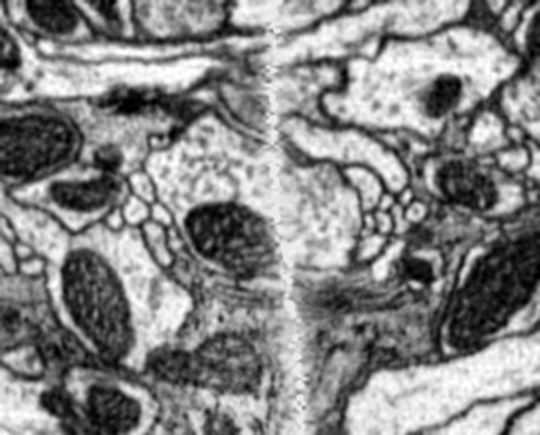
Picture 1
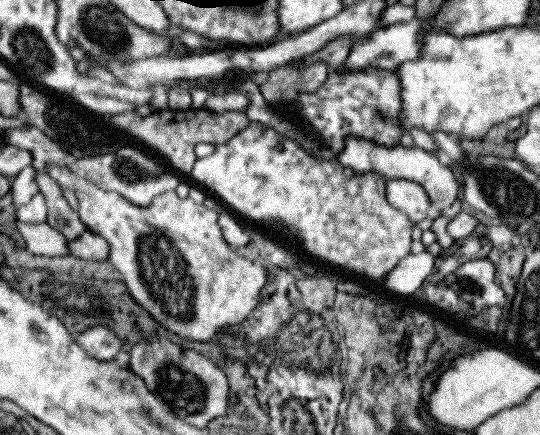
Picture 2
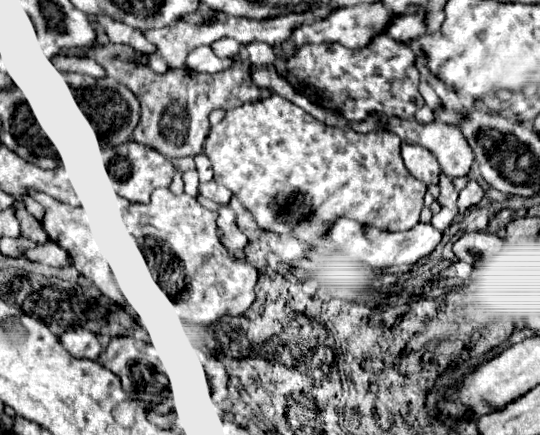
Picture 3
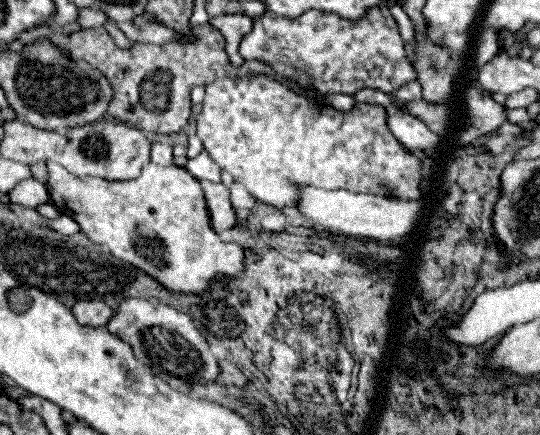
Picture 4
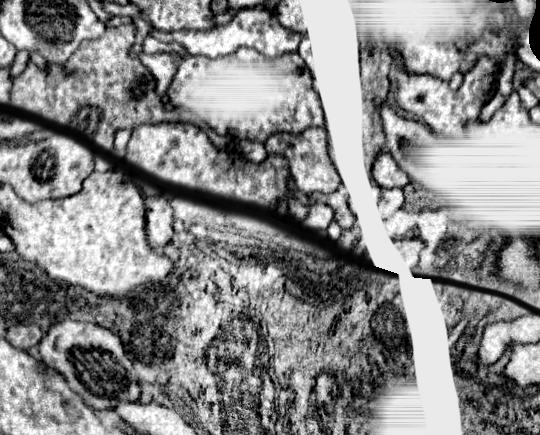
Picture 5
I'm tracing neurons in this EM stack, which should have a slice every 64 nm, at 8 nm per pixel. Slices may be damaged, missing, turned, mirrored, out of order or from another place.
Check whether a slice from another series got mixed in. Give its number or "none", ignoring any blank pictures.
none

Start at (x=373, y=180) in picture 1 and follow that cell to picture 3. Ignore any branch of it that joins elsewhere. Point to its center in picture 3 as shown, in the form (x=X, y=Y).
(x=417, y=160)

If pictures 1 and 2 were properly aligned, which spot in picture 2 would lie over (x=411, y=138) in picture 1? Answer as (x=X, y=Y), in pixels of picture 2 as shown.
(x=462, y=148)

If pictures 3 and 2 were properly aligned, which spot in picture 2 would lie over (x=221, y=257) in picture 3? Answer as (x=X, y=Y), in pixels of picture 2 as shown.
(x=223, y=258)

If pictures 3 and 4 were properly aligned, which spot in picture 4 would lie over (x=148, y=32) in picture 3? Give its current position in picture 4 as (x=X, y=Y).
(x=119, y=13)

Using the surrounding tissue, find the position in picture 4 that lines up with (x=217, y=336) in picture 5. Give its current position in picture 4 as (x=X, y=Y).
(x=284, y=316)

